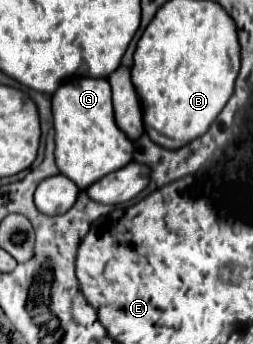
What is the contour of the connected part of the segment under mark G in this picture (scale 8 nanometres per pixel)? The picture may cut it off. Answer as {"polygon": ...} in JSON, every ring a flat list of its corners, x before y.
{"polygon":[[78,77,58,87,58,91,52,95,52,119,56,167,62,175,78,183,80,189,86,189,90,183,122,169,132,161,134,145,114,123,108,79]]}

